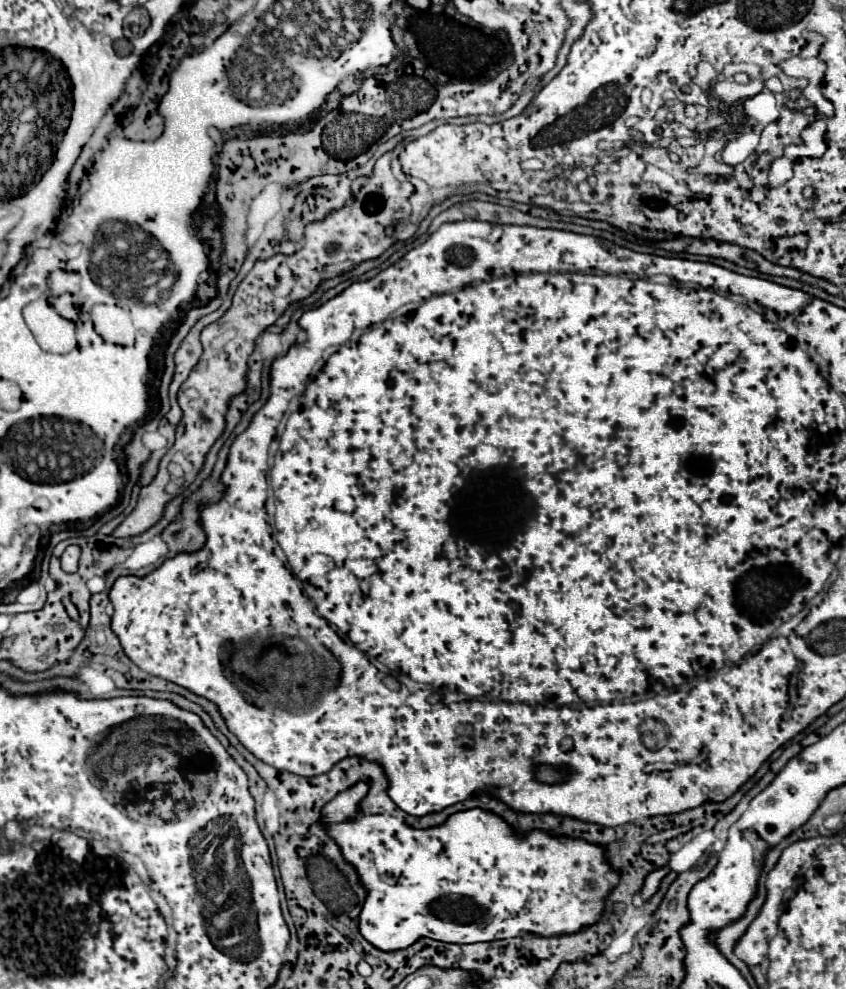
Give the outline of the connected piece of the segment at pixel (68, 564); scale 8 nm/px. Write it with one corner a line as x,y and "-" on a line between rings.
75,545
67,547
65,553
63,553
63,557
61,557
61,567
63,567
63,571
75,573
75,571
77,571
77,565
79,565
79,555
81,555
81,549
79,549
79,547
75,547

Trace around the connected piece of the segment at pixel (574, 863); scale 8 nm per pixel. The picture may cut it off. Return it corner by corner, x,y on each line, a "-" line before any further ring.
357,783
355,787
343,791
343,795
337,795
327,807
323,809
323,823
327,823
327,831
331,831
331,837
335,843
339,843
343,857
357,867
357,873
361,875
361,883
367,889
367,901
363,905
363,911
359,915
359,927
361,935
381,951
395,951
405,949
411,943
415,943
419,937
431,937
445,943
477,943
477,941
493,941
493,939
509,939
517,937
523,931
539,931
539,935
563,935
563,931
579,931
583,923
597,923
599,911
603,911
603,899
611,893
613,885
605,879
605,873
611,871
607,857
603,855
603,847
595,847
593,843
567,843
567,839
551,839
551,835
543,835
543,831
531,831
531,835
523,835
523,839
515,839
511,835
511,827
503,823
497,815
487,815
487,811
469,809
455,813
443,823
443,827
431,827
431,829
411,829
403,821
389,817
389,815
355,815
355,807
359,807
359,799
367,795
367,783

